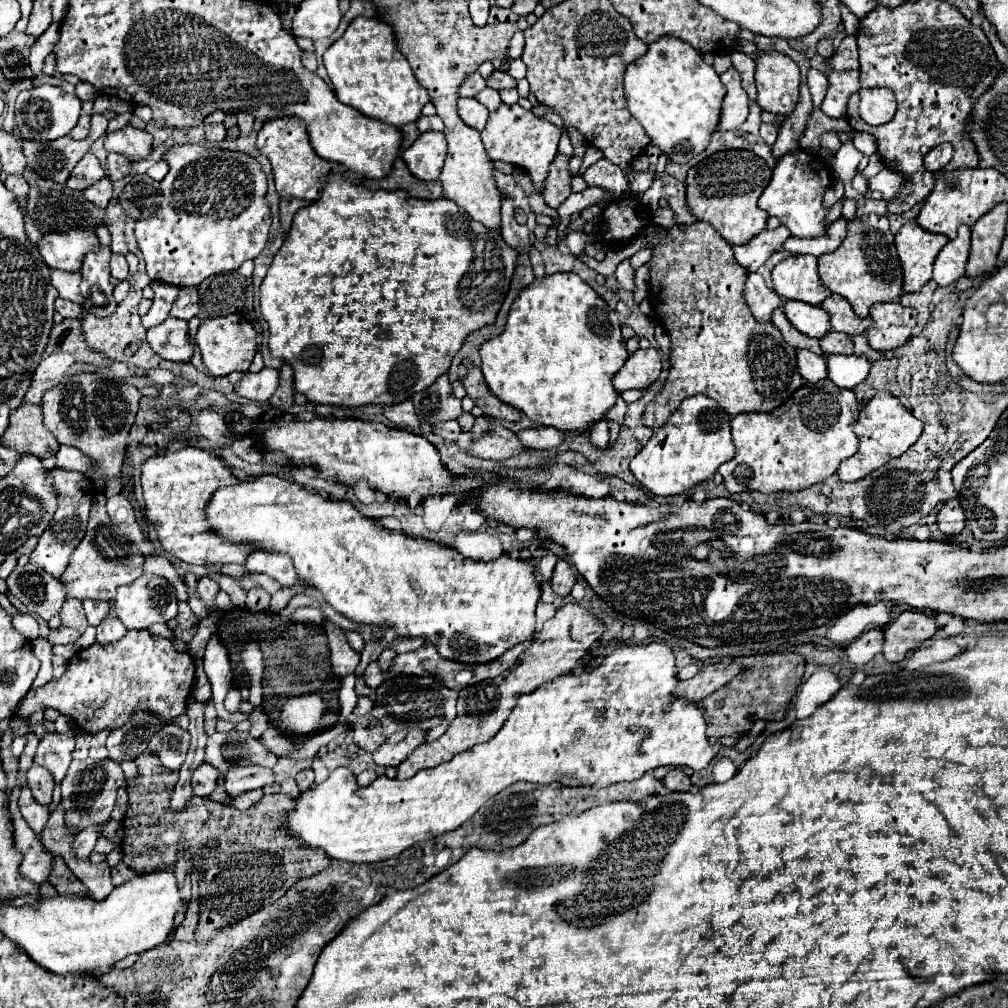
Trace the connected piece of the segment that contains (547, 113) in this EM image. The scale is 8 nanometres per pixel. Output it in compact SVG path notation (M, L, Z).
M538 104L538 106L534 106L532 108L532 112L536 114L536 116L540 116L540 118L546 118L546 120L550 120L552 124L556 124L556 126L564 126L564 122L562 122L562 118L550 108L550 106L544 106L544 104Z

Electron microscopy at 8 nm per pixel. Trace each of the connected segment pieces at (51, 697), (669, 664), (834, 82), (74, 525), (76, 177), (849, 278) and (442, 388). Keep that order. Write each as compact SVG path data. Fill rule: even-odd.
M128 630L128 634L114 644L92 644L76 652L62 678L32 688L22 698L16 714L18 718L28 718L40 708L54 708L70 716L80 730L96 734L100 730L120 728L136 708L148 708L166 720L184 714L193 682L194 660L190 654L178 652L170 640L148 630Z
M652 642L652 644L646 644L646 646L622 646L622 648L616 648L610 656L604 658L604 664L594 668L594 670L584 670L582 674L570 674L570 676L560 676L558 680L538 688L538 692L530 694L530 696L520 696L518 698L518 704L514 708L514 712L510 714L510 720L502 726L502 730L494 736L494 740L490 742L484 742L484 744L478 744L466 752L460 752L458 756L454 756L454 760L450 762L444 762L444 764L438 764L436 768L430 768L430 770L422 770L418 772L414 778L410 780L392 780L388 776L380 776L376 778L368 788L360 788L356 784L356 776L348 770L348 768L336 768L330 772L328 780L318 784L318 786L312 786L310 790L302 792L296 802L296 810L288 812L288 828L290 828L290 834L292 836L298 836L300 840L304 840L310 848L314 850L324 850L326 854L330 854L332 858L336 860L346 860L346 862L366 862L366 864L372 864L372 862L382 862L382 860L388 860L388 858L394 858L394 856L400 856L404 850L412 848L416 842L422 842L422 840L430 840L430 838L436 838L436 836L442 836L450 830L456 830L460 828L468 818L472 818L480 806L486 804L486 800L490 800L492 796L496 796L498 792L502 792L504 788L508 788L510 784L518 782L518 780L524 780L524 782L532 782L532 784L562 784L562 786L592 786L592 788L606 788L610 784L616 784L616 782L632 782L632 780L638 780L642 778L646 772L652 772L660 766L688 766L696 772L704 770L718 754L718 744L710 746L708 740L706 740L706 720L704 720L704 708L702 704L690 704L688 700L672 700L670 696L670 690L674 690L674 686L678 684L678 678L676 678L676 660L674 660L674 652L662 644L662 642ZM670 704L670 710L664 712L662 708Z
M828 70L826 78L828 78L828 94L822 102L822 112L830 118L844 118L850 94L860 90L860 72Z
M62 468L50 470L50 478L54 480L54 486L58 490L58 512L52 520L52 526L46 528L46 532L42 532L42 536L38 538L38 546L30 554L30 562L34 566L42 568L44 572L52 574L54 578L60 578L62 572L66 570L66 566L70 564L70 554L84 538L88 512L92 506L90 496L94 496L94 486L80 472L70 472L70 470L62 470Z
M88 152L88 154L76 164L76 168L72 170L66 186L72 188L72 190L86 190L86 188L90 188L92 184L96 184L98 180L102 180L104 176L106 176L106 172L104 172L104 168L100 166L98 158Z
M868 214L860 222L862 230L858 234L846 236L834 252L822 254L818 258L818 276L830 292L846 298L854 312L866 318L876 302L896 302L902 296L902 268L888 218Z
M448 374L440 376L432 386L412 396L412 404L422 422L438 424L444 420L456 420L464 410L462 402L452 394Z

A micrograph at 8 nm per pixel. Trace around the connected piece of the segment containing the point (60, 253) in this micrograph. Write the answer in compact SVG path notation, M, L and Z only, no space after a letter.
M90 230L72 232L50 232L38 240L38 252L42 260L52 270L78 272L82 266L82 256L98 248L98 238Z

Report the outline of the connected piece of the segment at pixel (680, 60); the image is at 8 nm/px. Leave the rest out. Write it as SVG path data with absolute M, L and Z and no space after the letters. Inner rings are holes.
M670 36L650 44L646 56L630 64L624 74L624 92L628 110L642 124L652 144L676 164L686 164L708 148L718 128L722 100L726 96L720 76L702 60L700 52Z

